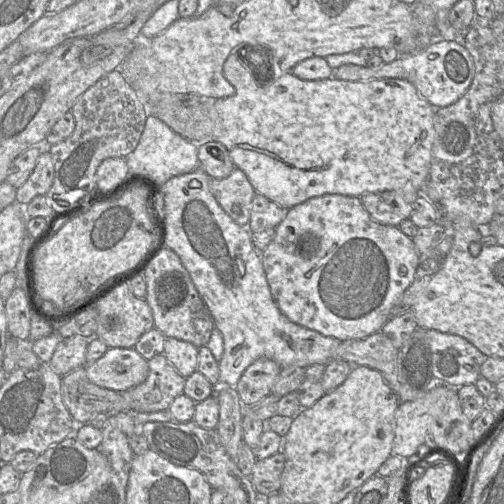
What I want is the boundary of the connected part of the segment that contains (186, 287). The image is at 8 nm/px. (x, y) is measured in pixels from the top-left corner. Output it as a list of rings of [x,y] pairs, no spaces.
[[[165,247],[141,273],[144,276],[154,326],[166,338],[190,342],[197,348],[206,347],[215,328],[214,320],[200,297],[179,256]]]

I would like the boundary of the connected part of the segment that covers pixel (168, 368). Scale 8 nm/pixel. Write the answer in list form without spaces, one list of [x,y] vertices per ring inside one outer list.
[[[159,354],[148,360],[148,376],[144,382],[122,392],[122,396],[128,404],[130,411],[127,412],[157,412],[169,409],[174,399],[184,394],[186,378],[170,364],[164,354]]]

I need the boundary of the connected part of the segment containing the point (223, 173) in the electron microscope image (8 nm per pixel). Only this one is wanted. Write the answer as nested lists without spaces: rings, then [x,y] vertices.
[[[209,141],[198,146],[200,167],[212,179],[228,177],[236,168],[226,147],[217,141]]]

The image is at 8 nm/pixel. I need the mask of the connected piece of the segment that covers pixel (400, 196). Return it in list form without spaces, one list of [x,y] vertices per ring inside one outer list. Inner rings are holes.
[[[405,186],[394,191],[366,193],[360,198],[371,218],[383,225],[399,226],[412,213],[412,205],[419,197],[419,190]]]

